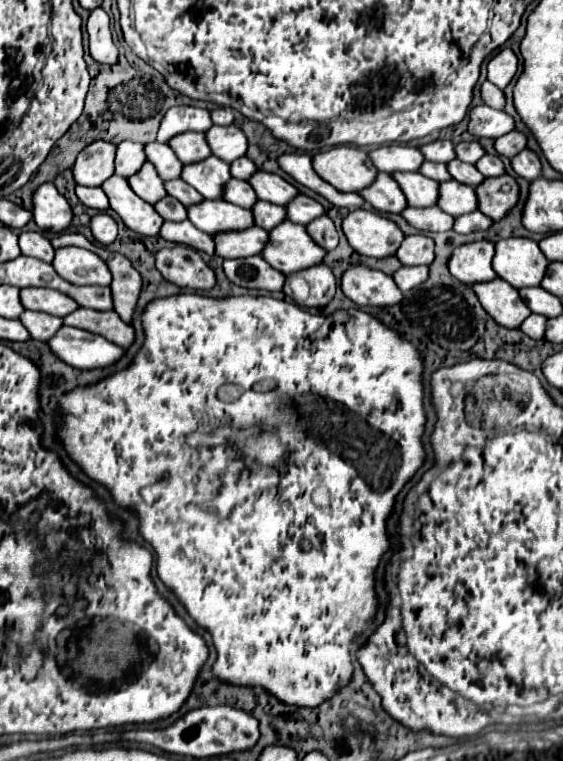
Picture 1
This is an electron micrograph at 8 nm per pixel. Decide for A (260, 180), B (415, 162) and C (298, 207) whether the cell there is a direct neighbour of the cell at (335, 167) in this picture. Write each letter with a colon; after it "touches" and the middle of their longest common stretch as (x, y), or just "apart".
A: apart
B: touches (371, 162)
C: apart

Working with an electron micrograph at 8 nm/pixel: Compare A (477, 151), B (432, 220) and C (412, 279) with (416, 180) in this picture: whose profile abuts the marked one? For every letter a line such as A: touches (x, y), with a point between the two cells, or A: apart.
A: apart
B: touches (422, 206)
C: apart

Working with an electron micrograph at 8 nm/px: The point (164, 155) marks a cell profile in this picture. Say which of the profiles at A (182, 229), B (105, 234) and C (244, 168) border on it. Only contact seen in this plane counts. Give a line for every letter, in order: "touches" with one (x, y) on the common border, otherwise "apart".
A: apart
B: apart
C: apart

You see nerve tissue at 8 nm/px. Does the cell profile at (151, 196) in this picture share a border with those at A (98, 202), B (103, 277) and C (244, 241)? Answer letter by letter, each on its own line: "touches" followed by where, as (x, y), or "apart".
A: apart
B: apart
C: apart

